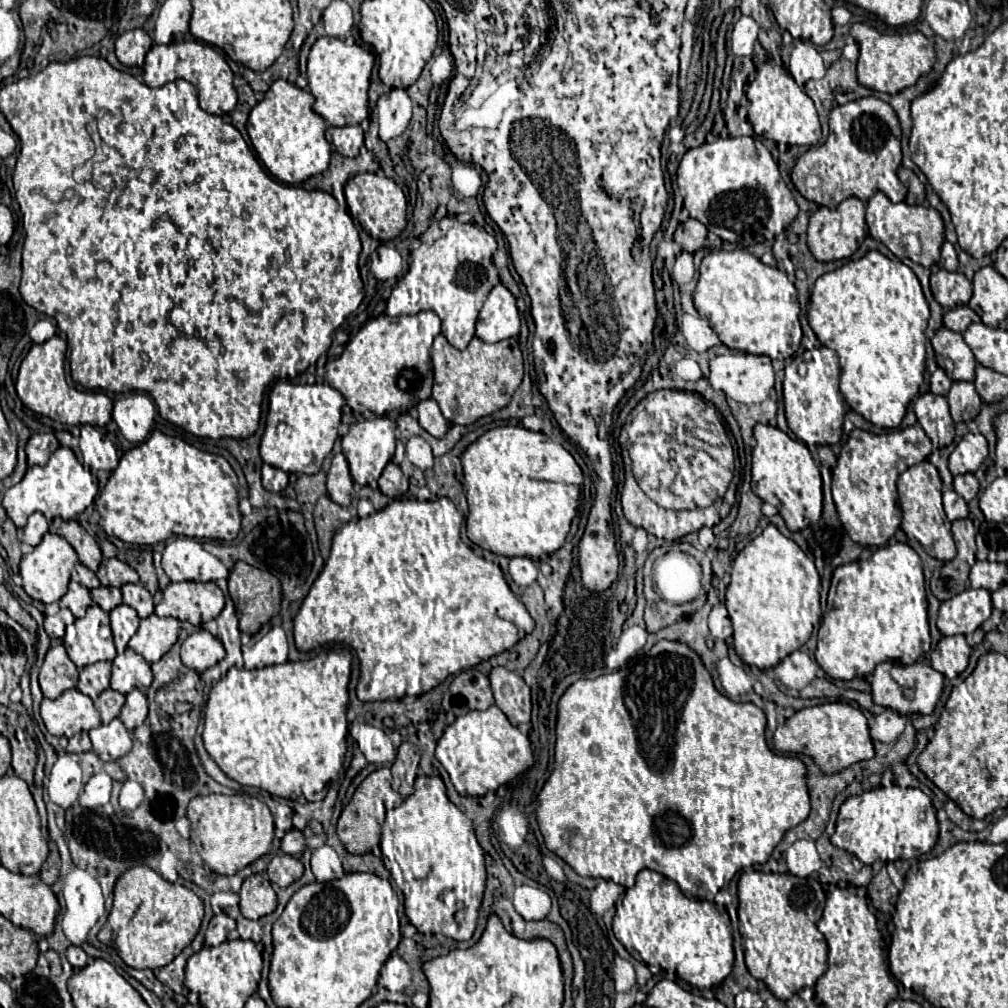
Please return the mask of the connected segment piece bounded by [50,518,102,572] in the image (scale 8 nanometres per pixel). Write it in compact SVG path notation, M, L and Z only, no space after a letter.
M54 518L52 524L50 524L50 532L62 536L76 550L80 564L84 564L92 572L98 570L100 560L102 560L100 546L96 544L96 540L76 520L64 522L62 518Z

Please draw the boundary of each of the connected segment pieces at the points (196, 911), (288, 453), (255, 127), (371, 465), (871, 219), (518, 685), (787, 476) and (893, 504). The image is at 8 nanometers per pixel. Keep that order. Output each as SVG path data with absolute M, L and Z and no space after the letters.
M148 866L126 870L114 888L114 906L98 940L114 946L118 956L136 970L156 970L170 964L196 938L204 918L202 900L186 886L166 882Z
M278 380L268 396L266 430L260 456L266 464L294 474L316 474L338 438L344 396L327 383L296 384Z
M276 80L264 94L264 100L250 112L246 124L250 142L268 172L284 184L300 184L328 168L332 146L324 138L326 122L312 110L312 104L314 96L308 90L286 80Z
M372 418L358 422L342 438L342 454L346 454L346 460L350 464L350 474L354 482L360 486L368 486L380 478L384 466L394 456L394 448L396 448L396 424L390 422L388 418Z
M876 192L870 202L866 204L866 224L870 230L870 236L878 242L882 242L884 246L888 246L888 250L898 256L904 258L906 248L902 246L902 238L906 234L916 234L920 238L922 244L922 252L920 252L920 264L930 268L932 264L938 264L940 260L940 248L944 242L944 222L942 216L930 208L930 206L908 206L906 202L890 202L882 192Z
M496 666L490 672L490 684L494 690L496 706L506 714L506 718L514 726L528 724L532 710L532 696L524 678L502 666Z
M754 426L756 448L752 450L752 490L758 498L778 508L790 532L804 530L822 516L822 478L808 448L774 426Z
M920 424L884 434L872 434L858 428L852 430L848 442L838 454L838 464L832 472L832 496L838 518L856 544L884 546L894 536L902 520L896 480L906 468L926 460L930 452L930 438L924 434Z

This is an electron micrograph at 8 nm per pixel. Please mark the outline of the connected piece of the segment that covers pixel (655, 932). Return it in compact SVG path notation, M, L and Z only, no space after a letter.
M642 870L636 876L636 886L626 890L622 906L618 907L613 918L612 930L614 936L624 944L624 948L630 954L640 956L642 962L646 962L648 966L659 966L665 972L668 972L670 966L676 966L676 974L684 982L700 990L718 986L732 972L734 950L732 950L732 932L727 913L721 913L714 902L694 900L684 896L676 882L654 870Z

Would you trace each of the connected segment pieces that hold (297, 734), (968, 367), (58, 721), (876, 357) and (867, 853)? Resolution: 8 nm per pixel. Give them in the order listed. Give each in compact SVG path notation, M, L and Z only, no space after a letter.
M328 648L312 660L284 662L260 670L230 668L228 674L212 686L206 702L202 740L208 754L228 778L242 786L262 788L272 796L288 800L324 800L326 786L338 778L346 754L350 664L352 656L346 648Z
M942 326L932 338L932 348L936 354L938 366L946 370L946 374L954 382L960 382L960 380L974 382L976 358L974 358L974 352L968 348L968 344L962 340L962 334Z
M72 688L66 690L60 698L44 698L40 704L40 716L48 732L56 738L72 738L78 732L88 732L94 726L100 726L100 712L86 694Z
M870 250L858 260L846 262L842 268L822 274L810 296L808 322L818 340L836 350L840 356L840 392L848 406L880 428L898 428L910 400L918 394L924 380L926 362L926 326L930 308L916 274L900 260L890 260L878 250Z
M878 786L864 790L862 794L850 796L838 812L836 832L830 842L852 856L862 864L874 864L878 860L890 862L904 858L904 850L912 854L928 854L938 840L938 820L936 810L930 798L918 788L900 788L900 786Z

